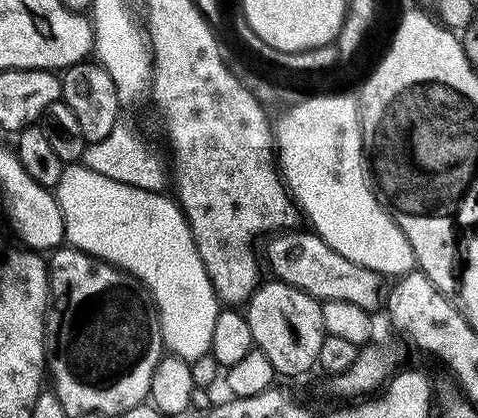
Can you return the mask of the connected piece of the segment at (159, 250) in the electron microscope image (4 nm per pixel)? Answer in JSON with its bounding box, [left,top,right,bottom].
[56,164,220,363]

